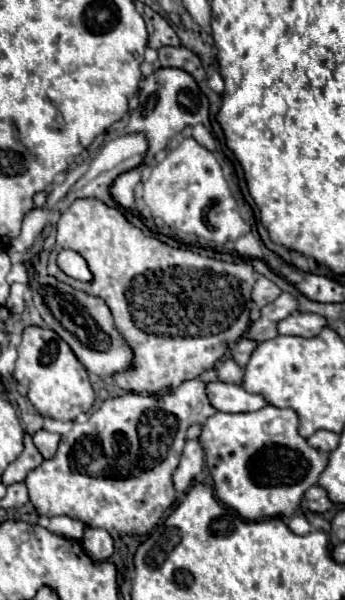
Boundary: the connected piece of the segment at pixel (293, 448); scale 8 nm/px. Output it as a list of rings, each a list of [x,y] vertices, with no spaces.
[[[267,404],[257,412],[227,414],[217,412],[201,428],[201,448],[205,452],[205,464],[213,476],[215,496],[229,508],[233,508],[245,520],[265,520],[273,516],[289,518],[299,508],[307,488],[317,484],[319,474],[327,466],[327,456],[309,448],[307,440],[297,432],[297,414],[291,408],[275,408]]]

